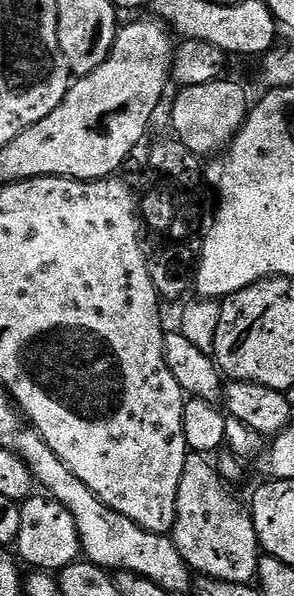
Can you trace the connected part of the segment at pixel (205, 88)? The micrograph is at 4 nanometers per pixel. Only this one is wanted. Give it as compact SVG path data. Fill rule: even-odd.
M223 77L208 85L192 85L177 92L179 95L175 97L174 108L170 111L170 119L174 122L173 134L193 155L217 156L223 149L229 148L242 128L248 114L248 102L241 85L229 83L228 79Z

